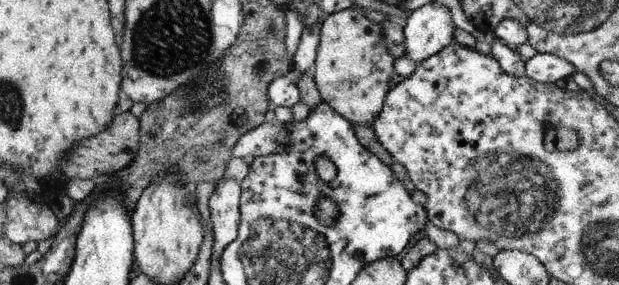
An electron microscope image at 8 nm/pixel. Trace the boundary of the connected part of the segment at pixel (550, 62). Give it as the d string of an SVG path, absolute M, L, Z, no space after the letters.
M537 53L526 62L526 74L536 82L555 83L560 78L572 77L576 68L564 58L550 53Z

